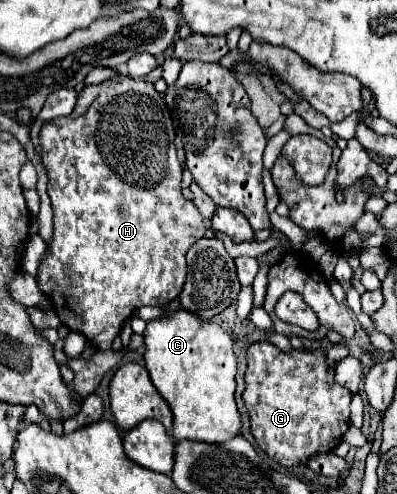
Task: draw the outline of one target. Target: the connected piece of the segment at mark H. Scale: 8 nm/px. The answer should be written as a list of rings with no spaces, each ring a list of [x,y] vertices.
[[[118,75],[110,81],[104,81],[100,85],[90,85],[84,87],[82,93],[78,95],[76,107],[68,117],[56,117],[50,121],[42,123],[40,129],[40,147],[42,147],[42,163],[46,165],[48,171],[48,195],[52,201],[52,211],[54,211],[54,233],[52,239],[48,241],[46,253],[38,265],[38,287],[40,291],[52,301],[54,313],[60,317],[62,325],[66,325],[70,331],[82,333],[90,345],[98,351],[106,351],[112,347],[114,337],[120,333],[124,323],[132,319],[130,315],[138,311],[142,305],[164,305],[176,299],[184,287],[186,281],[186,261],[184,255],[186,251],[196,243],[196,239],[204,237],[206,227],[204,227],[204,217],[200,215],[198,207],[184,199],[182,195],[182,165],[176,157],[176,145],[174,145],[174,127],[170,119],[170,111],[164,103],[164,97],[154,89],[152,83],[146,83],[142,79],[132,79],[126,75]]]

